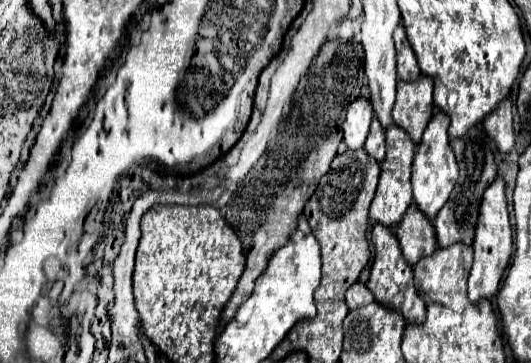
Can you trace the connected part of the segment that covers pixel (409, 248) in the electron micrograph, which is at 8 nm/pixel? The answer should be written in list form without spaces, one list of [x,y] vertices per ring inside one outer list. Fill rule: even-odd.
[[[414,203],[408,207],[404,219],[394,231],[408,265],[416,265],[420,257],[426,257],[436,249],[434,225]]]

